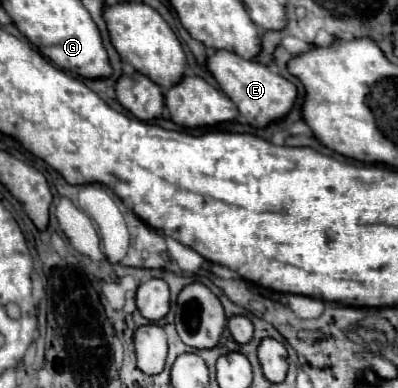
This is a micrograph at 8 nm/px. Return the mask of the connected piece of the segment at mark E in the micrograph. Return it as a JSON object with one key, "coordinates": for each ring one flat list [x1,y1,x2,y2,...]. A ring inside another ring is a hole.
{"coordinates":[[219,49,207,57,207,67,209,67,211,75,215,77,215,81,219,83,221,91,237,105,239,115,251,127,265,127,267,123,283,117,285,113,289,113,289,109,293,107,293,101,297,97,297,89,291,81,283,79,277,73,271,73,265,65,261,65,257,61,239,57,237,53]]}

